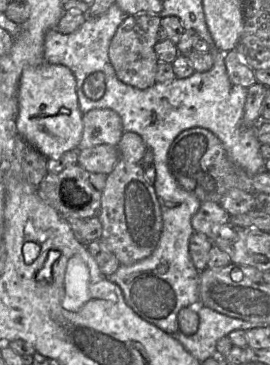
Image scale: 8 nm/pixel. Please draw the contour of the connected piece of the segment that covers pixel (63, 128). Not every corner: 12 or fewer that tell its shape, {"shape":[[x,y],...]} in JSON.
{"shape":[[24,68],[17,131],[47,159],[83,133],[76,78]]}

